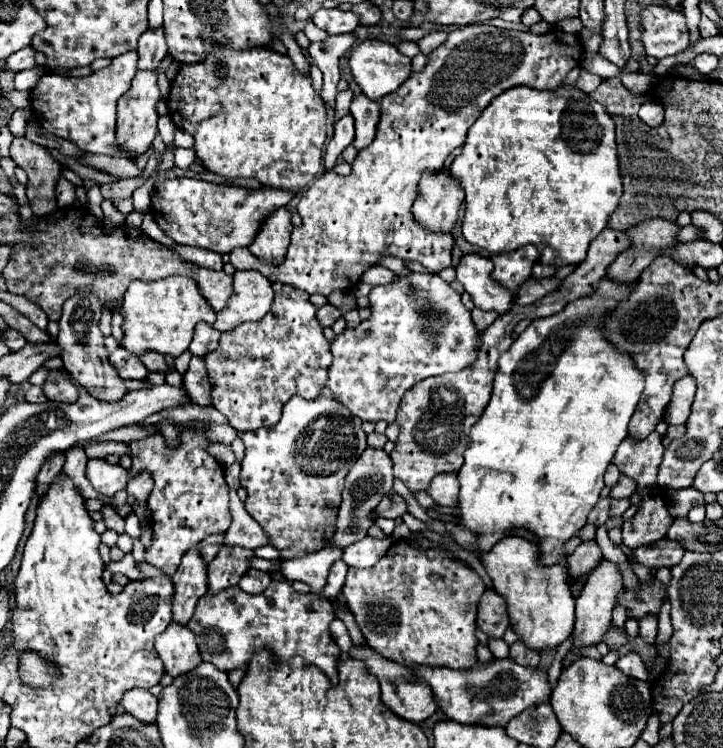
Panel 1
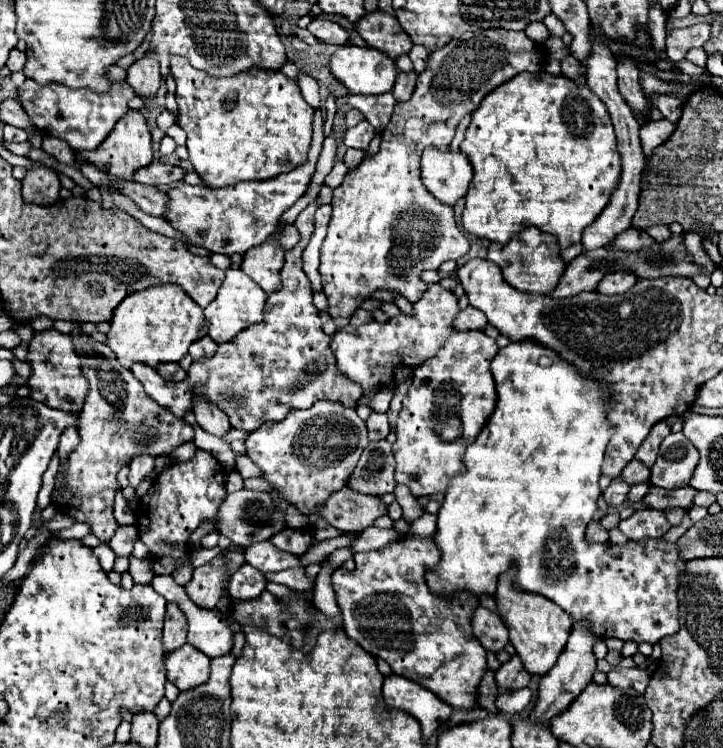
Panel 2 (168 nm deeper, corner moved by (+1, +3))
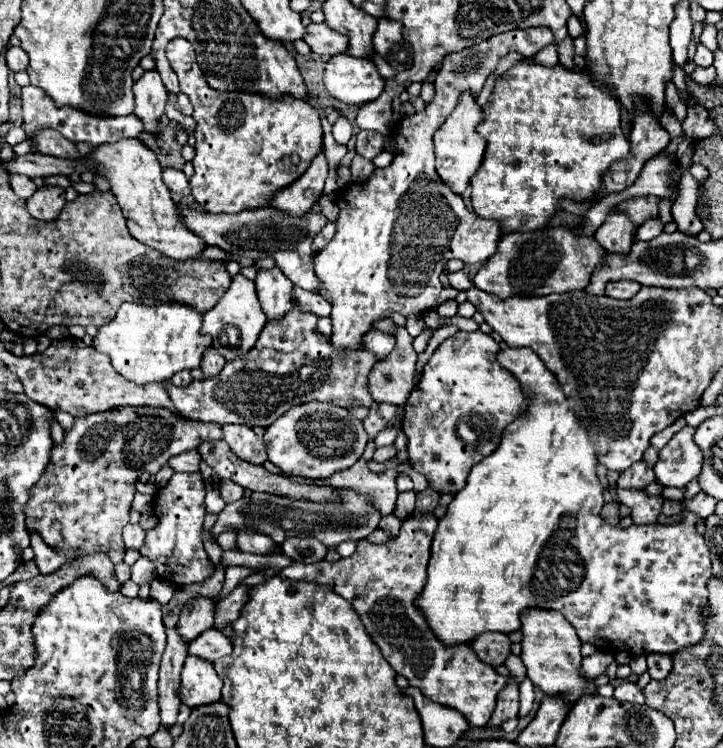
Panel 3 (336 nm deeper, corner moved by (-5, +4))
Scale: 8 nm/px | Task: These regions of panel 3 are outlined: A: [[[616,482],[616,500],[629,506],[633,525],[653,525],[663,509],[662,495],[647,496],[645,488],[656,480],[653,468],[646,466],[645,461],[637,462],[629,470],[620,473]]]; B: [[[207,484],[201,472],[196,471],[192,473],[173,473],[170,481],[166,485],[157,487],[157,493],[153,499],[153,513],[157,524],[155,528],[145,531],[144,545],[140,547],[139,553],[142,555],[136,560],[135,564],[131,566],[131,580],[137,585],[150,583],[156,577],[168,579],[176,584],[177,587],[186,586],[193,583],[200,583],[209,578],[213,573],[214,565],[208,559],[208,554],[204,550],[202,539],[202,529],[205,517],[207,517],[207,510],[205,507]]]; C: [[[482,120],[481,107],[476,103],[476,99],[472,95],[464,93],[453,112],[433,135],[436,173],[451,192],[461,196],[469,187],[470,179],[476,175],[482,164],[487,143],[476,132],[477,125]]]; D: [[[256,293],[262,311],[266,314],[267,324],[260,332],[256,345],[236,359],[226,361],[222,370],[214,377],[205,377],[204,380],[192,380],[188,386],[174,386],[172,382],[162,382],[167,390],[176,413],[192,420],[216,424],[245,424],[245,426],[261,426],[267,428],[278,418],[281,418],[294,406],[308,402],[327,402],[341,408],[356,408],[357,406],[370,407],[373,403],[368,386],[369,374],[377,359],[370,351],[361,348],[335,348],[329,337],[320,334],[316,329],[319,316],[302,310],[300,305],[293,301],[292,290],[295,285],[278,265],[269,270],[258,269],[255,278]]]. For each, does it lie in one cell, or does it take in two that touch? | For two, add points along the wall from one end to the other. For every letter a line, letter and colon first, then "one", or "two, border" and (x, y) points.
A: two, border (616, 489), (626, 488), (643, 491)
B: two, border (142, 556), (145, 555), (154, 564), (155, 572), (158, 576)
C: one
D: two, border (293, 301), (291, 307), (281, 316), (267, 320)

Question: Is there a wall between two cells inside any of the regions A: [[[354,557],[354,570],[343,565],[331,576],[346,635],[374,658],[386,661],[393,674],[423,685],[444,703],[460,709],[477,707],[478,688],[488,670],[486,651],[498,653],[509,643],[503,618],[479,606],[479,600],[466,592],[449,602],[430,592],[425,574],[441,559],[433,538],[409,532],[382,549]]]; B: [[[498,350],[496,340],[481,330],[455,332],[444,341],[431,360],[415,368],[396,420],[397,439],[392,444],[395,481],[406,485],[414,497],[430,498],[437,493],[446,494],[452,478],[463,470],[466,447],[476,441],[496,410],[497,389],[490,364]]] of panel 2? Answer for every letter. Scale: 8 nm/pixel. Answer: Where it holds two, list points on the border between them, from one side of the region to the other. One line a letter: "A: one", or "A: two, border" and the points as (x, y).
A: two, border (478, 605), (473, 611), (470, 625), (475, 638), (485, 651)
B: one

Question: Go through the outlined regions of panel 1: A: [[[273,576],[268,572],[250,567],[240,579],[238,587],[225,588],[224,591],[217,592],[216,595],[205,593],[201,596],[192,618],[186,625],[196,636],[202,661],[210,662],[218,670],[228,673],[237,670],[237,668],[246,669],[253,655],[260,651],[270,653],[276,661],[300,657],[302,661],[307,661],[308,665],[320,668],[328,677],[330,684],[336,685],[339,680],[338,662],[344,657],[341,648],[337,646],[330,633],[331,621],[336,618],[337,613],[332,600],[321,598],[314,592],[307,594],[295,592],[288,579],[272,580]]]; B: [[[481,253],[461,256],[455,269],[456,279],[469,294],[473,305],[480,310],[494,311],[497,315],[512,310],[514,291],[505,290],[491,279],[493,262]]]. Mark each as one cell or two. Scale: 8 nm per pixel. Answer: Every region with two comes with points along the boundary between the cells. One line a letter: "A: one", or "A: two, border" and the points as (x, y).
A: two, border (272, 580), (262, 591), (255, 594), (250, 594), (238, 587)
B: one

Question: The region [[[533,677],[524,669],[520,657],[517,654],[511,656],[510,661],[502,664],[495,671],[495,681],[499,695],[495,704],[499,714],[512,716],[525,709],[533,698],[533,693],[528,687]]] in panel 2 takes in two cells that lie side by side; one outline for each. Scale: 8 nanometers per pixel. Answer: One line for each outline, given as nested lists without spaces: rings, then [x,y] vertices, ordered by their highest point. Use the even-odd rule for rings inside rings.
[[[517,654],[511,656],[510,661],[502,664],[495,671],[495,681],[499,694],[516,692],[518,689],[528,687],[532,678],[527,670],[524,669],[524,664]]]
[[[529,687],[518,689],[516,692],[503,692],[496,696],[495,704],[499,714],[512,716],[525,709],[533,698]]]

